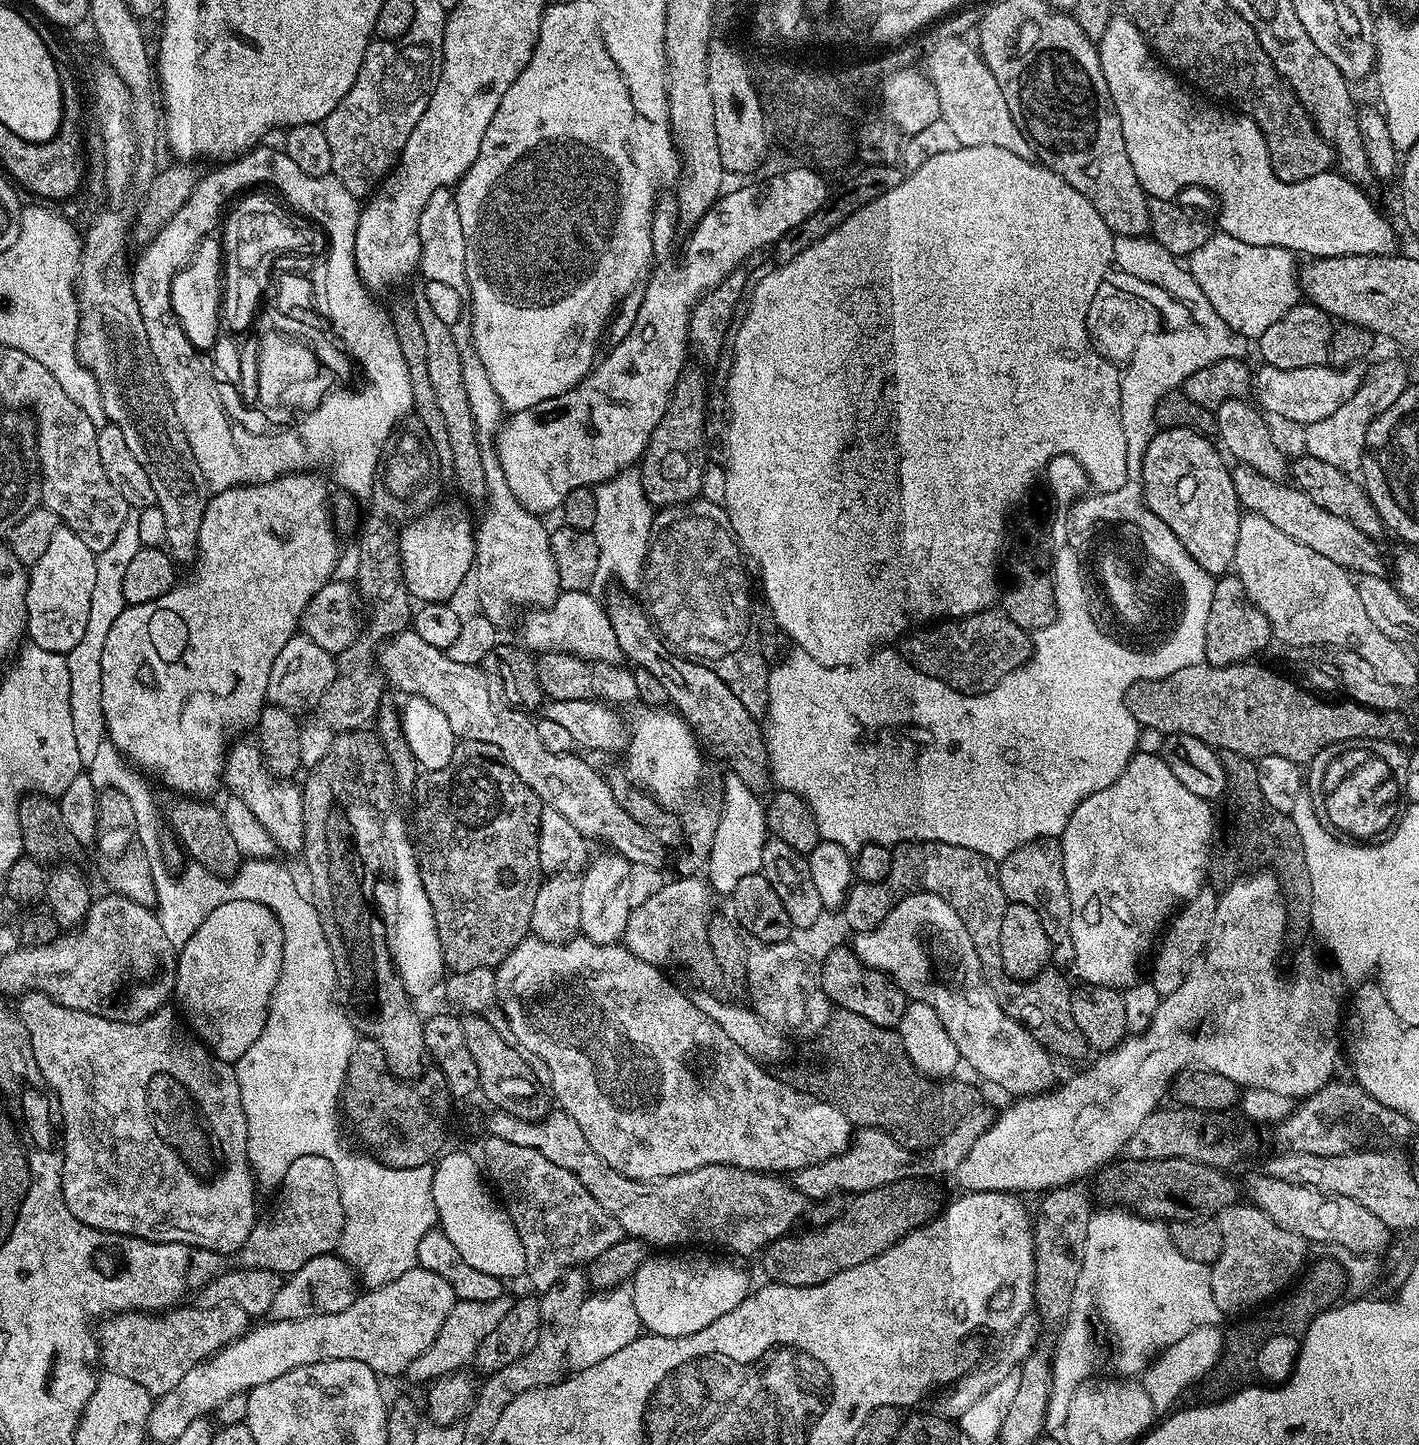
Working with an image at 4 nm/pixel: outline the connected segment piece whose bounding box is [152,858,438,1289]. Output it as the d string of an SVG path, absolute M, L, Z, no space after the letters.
M248 858L241 863L240 867L236 869L233 875L225 879L222 876L215 876L214 873L204 869L203 866L197 863L189 863L189 868L185 870L181 876L171 876L170 873L164 872L163 863L157 862L152 865L152 878L156 883L156 903L154 911L156 917L159 919L164 916L164 923L162 923L162 930L168 928L167 937L172 936L173 940L183 940L184 936L191 938L188 932L194 934L198 930L198 926L206 921L206 916L210 914L218 906L223 903L230 902L232 899L249 899L250 902L262 903L269 908L270 911L276 913L276 920L281 924L281 932L284 935L284 953L282 954L281 974L276 982L276 986L271 994L270 1007L268 1009L267 1020L254 1044L244 1052L243 1056L234 1064L236 1069L236 1077L239 1084L239 1096L242 1098L243 1113L246 1114L247 1122L247 1152L249 1165L254 1167L255 1175L261 1185L272 1184L272 1186L279 1185L284 1180L285 1172L290 1170L291 1163L295 1159L308 1157L322 1157L330 1162L335 1170L335 1178L340 1187L342 1194L342 1210L344 1211L344 1229L342 1230L342 1238L340 1239L340 1247L338 1254L344 1261L347 1262L349 1268L356 1273L361 1281L368 1283L369 1289L381 1288L386 1282L394 1282L394 1278L402 1278L402 1274L406 1274L406 1270L417 1267L416 1255L418 1254L418 1242L422 1242L422 1234L433 1231L437 1227L438 1221L436 1219L436 1207L432 1198L432 1172L420 1172L420 1167L414 1168L394 1168L388 1164L382 1163L377 1158L363 1154L354 1154L350 1151L348 1145L342 1141L342 1134L340 1132L340 1120L342 1124L342 1116L340 1113L340 1103L343 1095L343 1086L345 1080L345 1071L349 1068L350 1054L353 1053L353 1046L358 1039L358 1033L353 1024L346 1015L343 1006L339 1001L339 992L337 990L337 974L334 968L334 959L331 958L330 946L326 942L326 936L322 934L322 926L325 921L320 917L322 915L321 909L315 908L312 905L311 899L307 895L300 893L300 888L296 885L296 880L283 868L280 864L275 864L275 859L272 858Z

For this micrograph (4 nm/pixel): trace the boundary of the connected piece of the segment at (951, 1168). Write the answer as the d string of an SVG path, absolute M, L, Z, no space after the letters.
M978 1106L940 1144L917 1154L911 1148L904 1148L888 1132L881 1128L861 1128L852 1137L845 1152L826 1158L814 1166L806 1166L795 1173L794 1187L810 1202L826 1200L837 1194L859 1194L875 1188L883 1188L901 1182L908 1182L911 1176L940 1176L943 1172L955 1173L957 1166L970 1154L970 1146L986 1134L992 1124L994 1112L985 1106Z

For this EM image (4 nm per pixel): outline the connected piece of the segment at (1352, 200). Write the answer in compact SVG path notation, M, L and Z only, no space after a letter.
M1113 15L1110 26L1106 26L1106 34L1102 34L1098 41L1098 51L1106 86L1122 122L1122 138L1126 138L1130 166L1134 166L1134 174L1138 174L1142 190L1151 199L1170 200L1179 197L1179 192L1191 184L1209 188L1220 199L1219 231L1250 246L1278 246L1311 259L1391 256L1397 253L1396 234L1391 224L1374 208L1365 189L1334 170L1300 182L1282 182L1274 174L1264 135L1257 124L1235 110L1225 110L1199 95L1191 96L1179 84L1181 81L1159 59L1154 58L1148 41L1127 15Z

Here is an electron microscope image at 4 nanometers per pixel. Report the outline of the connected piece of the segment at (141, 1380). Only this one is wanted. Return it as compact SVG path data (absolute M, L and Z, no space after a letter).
M219 1304L213 1308L177 1306L159 1314L129 1310L109 1315L105 1320L108 1321L98 1328L103 1367L109 1372L122 1374L122 1378L138 1382L138 1386L146 1389L153 1398L174 1390L193 1366L204 1363L227 1344L233 1344L250 1328L246 1310L233 1304Z

